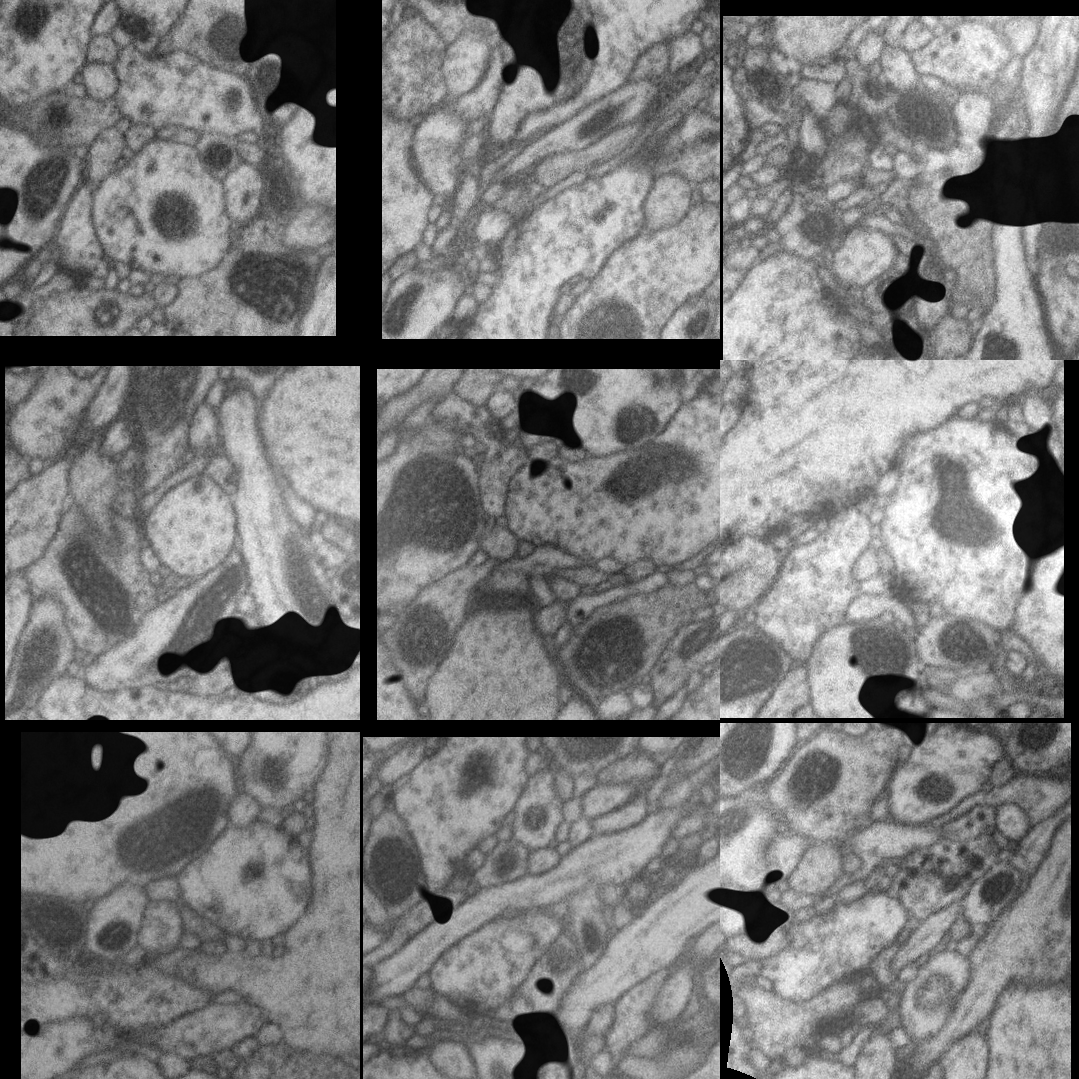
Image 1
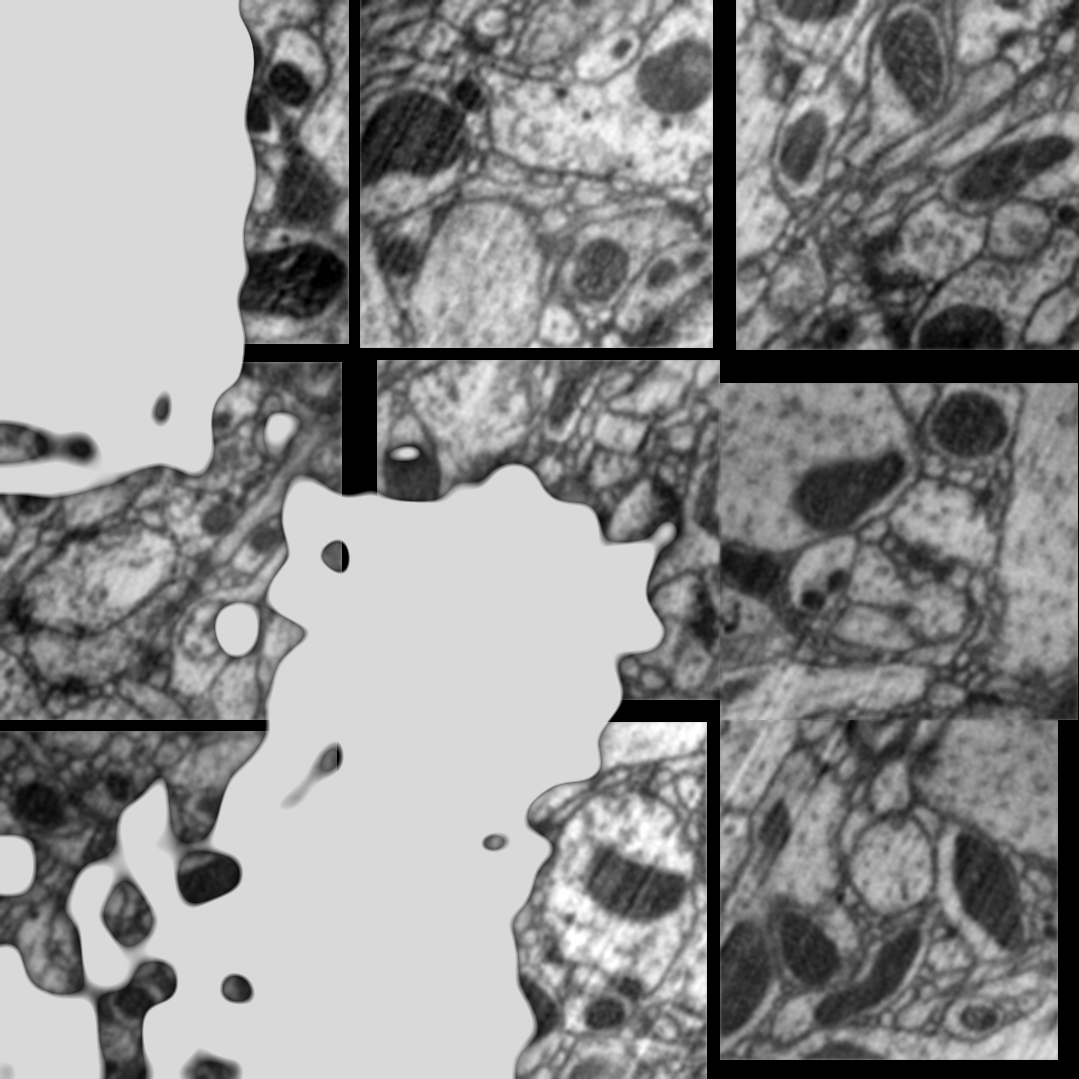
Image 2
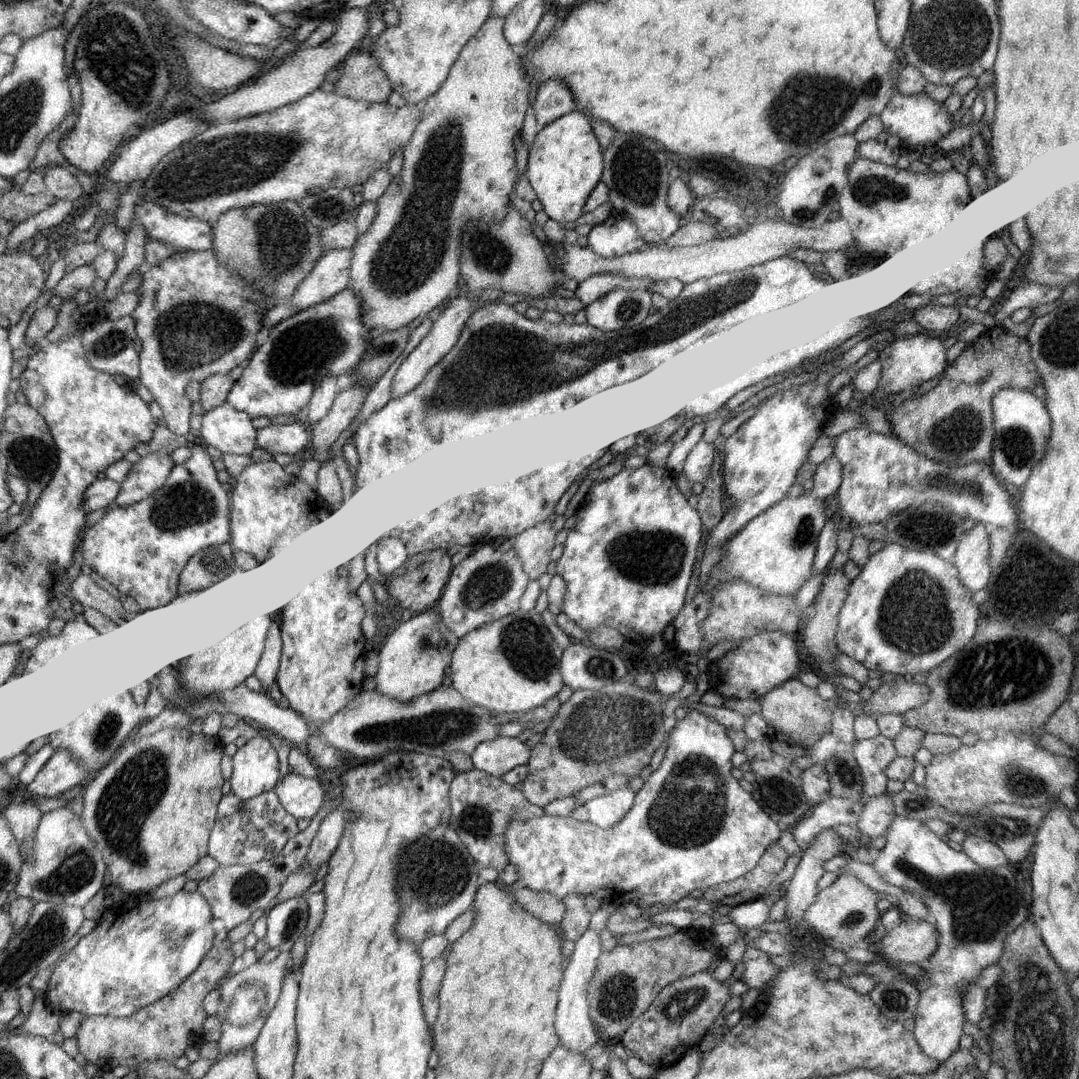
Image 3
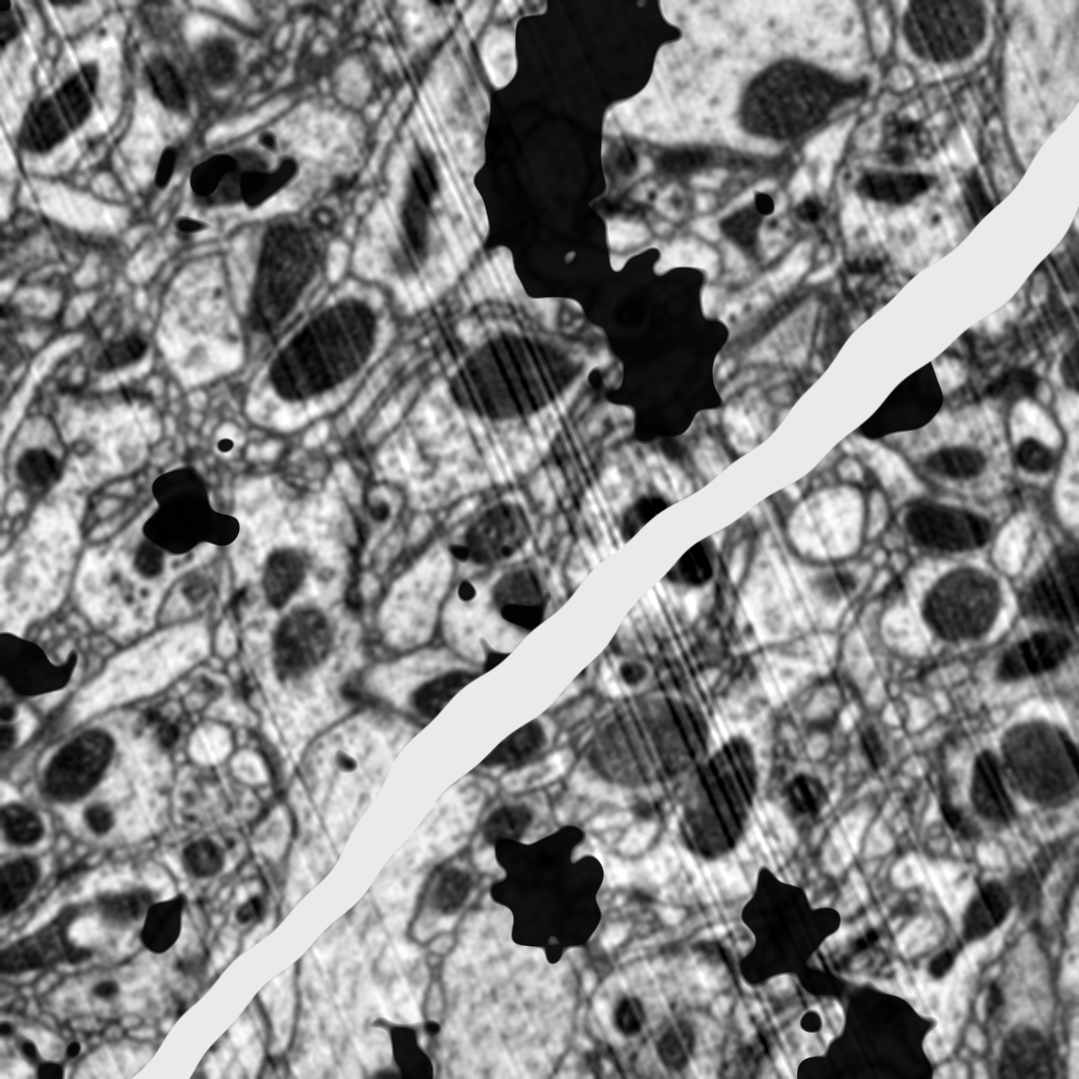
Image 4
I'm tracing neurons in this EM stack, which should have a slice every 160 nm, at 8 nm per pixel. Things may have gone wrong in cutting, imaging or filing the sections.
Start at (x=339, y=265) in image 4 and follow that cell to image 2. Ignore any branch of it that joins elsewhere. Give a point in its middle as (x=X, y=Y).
(x=1061, y=310)

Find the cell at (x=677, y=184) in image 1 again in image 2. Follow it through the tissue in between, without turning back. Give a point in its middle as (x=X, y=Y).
(x=1017, y=230)

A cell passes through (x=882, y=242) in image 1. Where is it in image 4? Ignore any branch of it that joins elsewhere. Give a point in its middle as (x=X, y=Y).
(x=923, y=931)

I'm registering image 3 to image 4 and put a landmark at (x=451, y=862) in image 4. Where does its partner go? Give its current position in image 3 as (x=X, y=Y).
(x=438, y=848)

